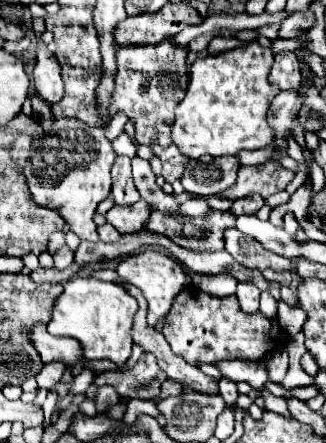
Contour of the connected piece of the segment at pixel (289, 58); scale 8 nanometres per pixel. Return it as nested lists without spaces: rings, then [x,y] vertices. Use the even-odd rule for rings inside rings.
[[[279,52],[269,74],[269,82],[277,84],[281,90],[301,88],[301,68],[293,52]]]

